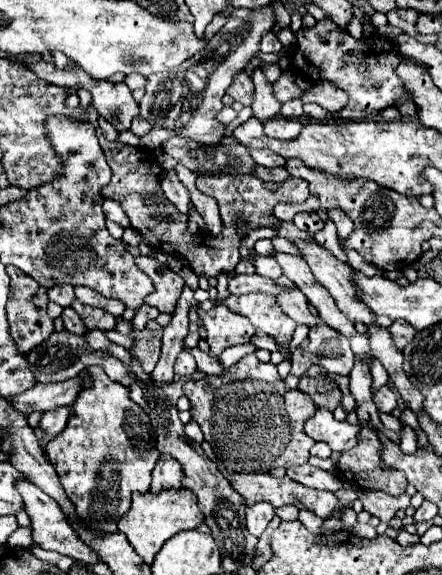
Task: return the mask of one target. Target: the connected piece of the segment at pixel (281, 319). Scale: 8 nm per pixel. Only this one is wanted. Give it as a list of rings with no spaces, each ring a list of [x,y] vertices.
[[[248,293],[248,295],[230,295],[226,301],[216,301],[224,303],[230,311],[240,313],[250,319],[250,323],[258,329],[268,333],[278,347],[284,347],[292,341],[294,335],[294,325],[296,321],[288,319],[274,301],[272,295],[268,293]]]

